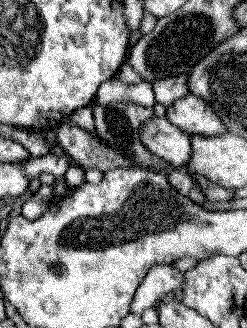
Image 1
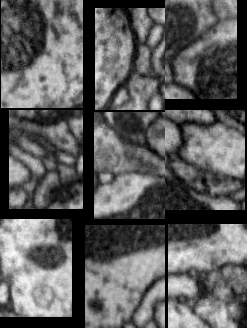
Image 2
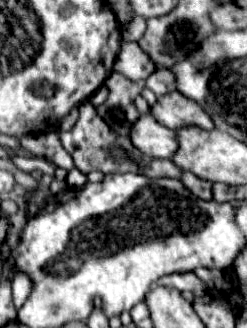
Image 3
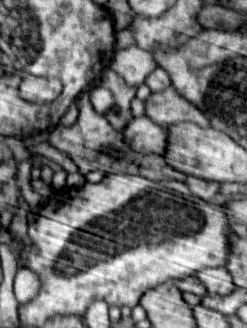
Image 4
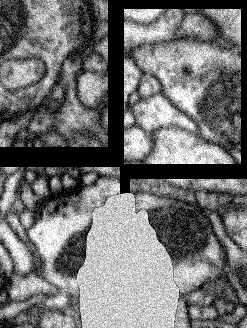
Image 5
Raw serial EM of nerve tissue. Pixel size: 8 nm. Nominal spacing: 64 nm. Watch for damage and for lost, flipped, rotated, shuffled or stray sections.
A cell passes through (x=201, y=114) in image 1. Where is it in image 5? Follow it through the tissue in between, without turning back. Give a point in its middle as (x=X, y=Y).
(x=153, y=112)

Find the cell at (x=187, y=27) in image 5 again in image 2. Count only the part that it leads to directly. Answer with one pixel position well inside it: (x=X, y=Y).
(x=230, y=4)

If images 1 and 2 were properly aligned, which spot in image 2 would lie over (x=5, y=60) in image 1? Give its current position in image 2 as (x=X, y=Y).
(x=5, y=58)

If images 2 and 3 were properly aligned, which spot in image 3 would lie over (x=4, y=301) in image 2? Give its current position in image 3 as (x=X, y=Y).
(x=15, y=312)

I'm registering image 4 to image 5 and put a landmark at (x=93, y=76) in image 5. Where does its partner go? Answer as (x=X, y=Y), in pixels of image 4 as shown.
(x=109, y=93)

